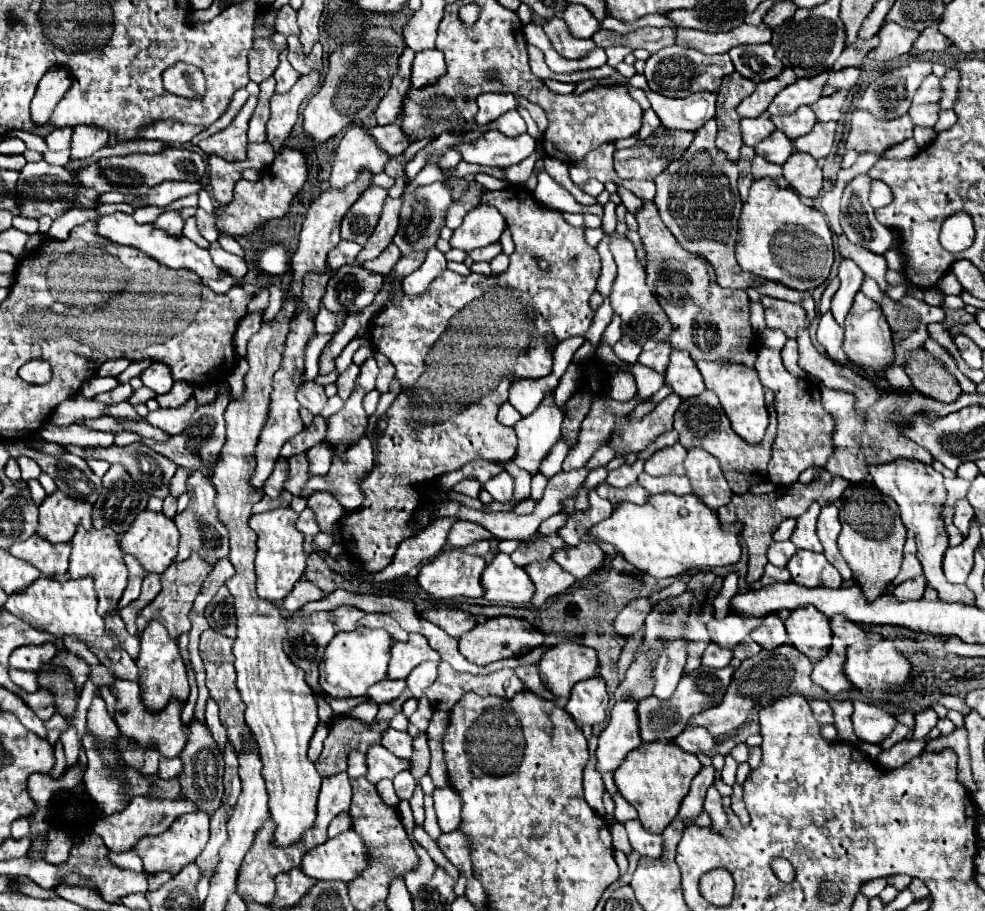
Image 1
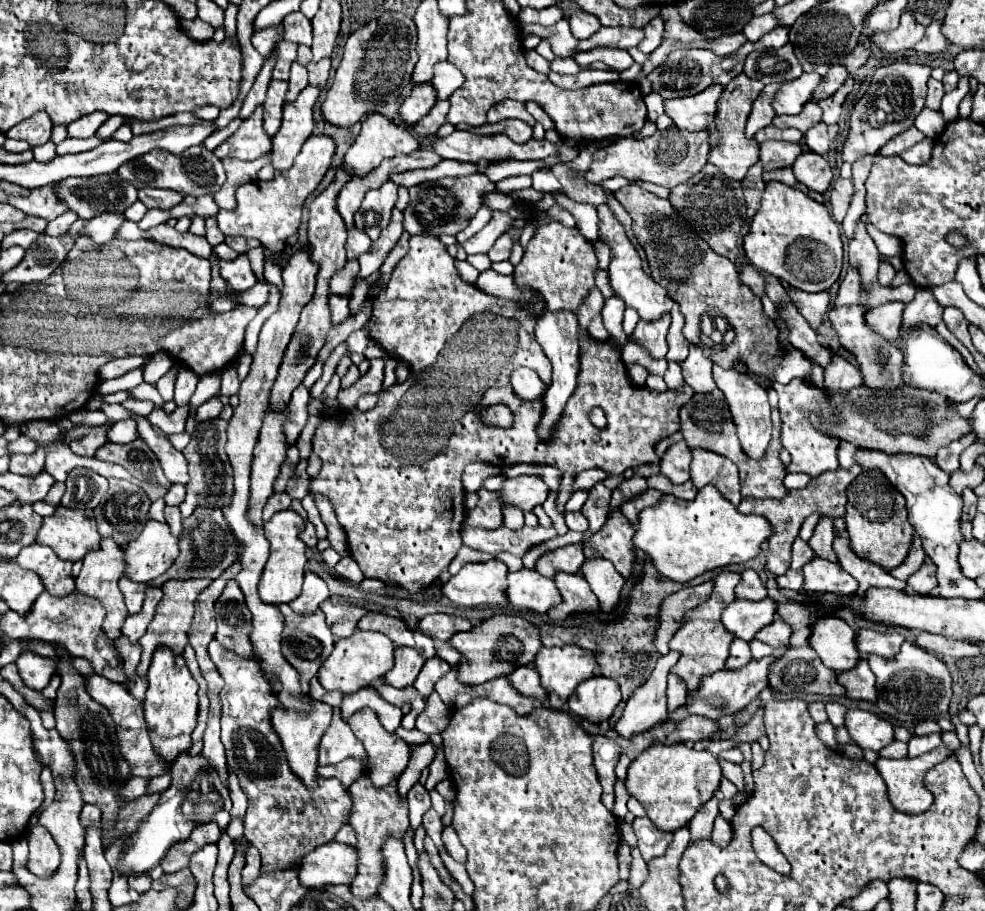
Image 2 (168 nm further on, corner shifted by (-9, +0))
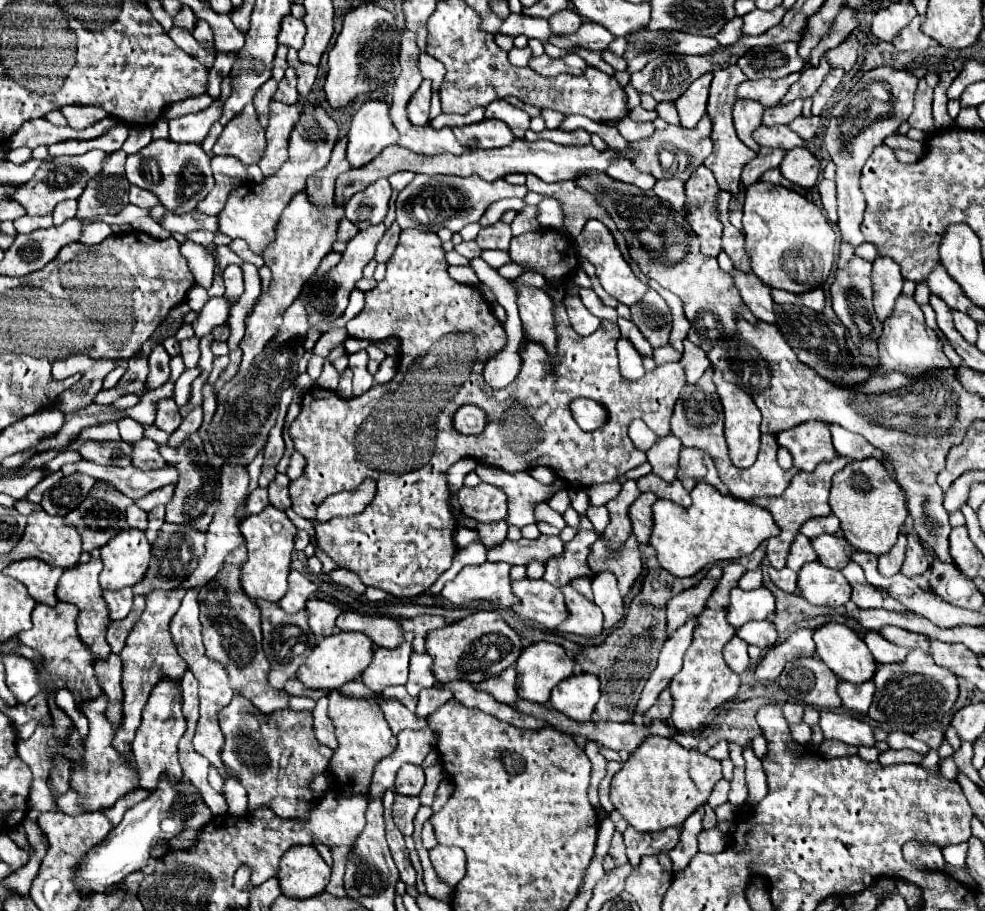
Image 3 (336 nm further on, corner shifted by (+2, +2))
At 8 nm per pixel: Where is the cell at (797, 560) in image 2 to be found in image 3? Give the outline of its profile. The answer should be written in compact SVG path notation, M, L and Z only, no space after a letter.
M799 535L795 539L795 545L791 547L791 557L787 561L787 567L793 571L799 571L809 561L817 561L817 553L811 545L811 539L805 535Z

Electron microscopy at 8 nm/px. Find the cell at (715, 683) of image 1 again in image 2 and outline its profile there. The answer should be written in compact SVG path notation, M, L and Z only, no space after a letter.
M770 655L770 657L764 657L760 661L750 661L748 665L740 667L740 669L734 669L734 671L722 669L722 671L716 671L712 675L706 675L700 681L698 691L684 705L680 705L672 713L668 713L668 721L680 723L682 719L686 719L690 715L704 715L704 717L710 717L710 719L722 719L722 717L730 717L730 715L740 713L752 699L756 699L756 695L762 689L768 687L766 671L768 671L768 667L774 659L778 659L778 655Z

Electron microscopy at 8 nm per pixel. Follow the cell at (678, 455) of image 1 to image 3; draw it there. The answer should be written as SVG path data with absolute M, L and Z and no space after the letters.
M675 435L657 439L655 445L647 451L647 459L653 467L653 473L669 483L675 481L679 451L681 451L681 441Z

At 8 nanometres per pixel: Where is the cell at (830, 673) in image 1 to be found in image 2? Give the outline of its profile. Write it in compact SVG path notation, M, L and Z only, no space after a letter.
M860 653L860 659L858 659L858 663L856 663L854 669L838 673L836 681L846 689L846 695L850 699L876 701L874 673L870 671L870 667L866 663L866 653Z

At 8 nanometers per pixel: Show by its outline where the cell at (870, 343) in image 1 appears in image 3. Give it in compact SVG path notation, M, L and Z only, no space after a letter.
M879 256L873 261L871 281L873 281L873 291L875 291L873 305L875 305L877 319L885 321L891 315L891 309L895 307L895 301L903 287L899 265L891 257Z

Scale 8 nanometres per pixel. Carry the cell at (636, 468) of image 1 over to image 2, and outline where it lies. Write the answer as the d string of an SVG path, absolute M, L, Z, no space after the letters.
M634 475L630 479L624 479L614 491L612 491L612 509L614 507L620 507L620 503L624 503L626 499L632 499L634 495L640 495L642 491L646 491L648 485L646 485L646 479L640 477L640 475Z

